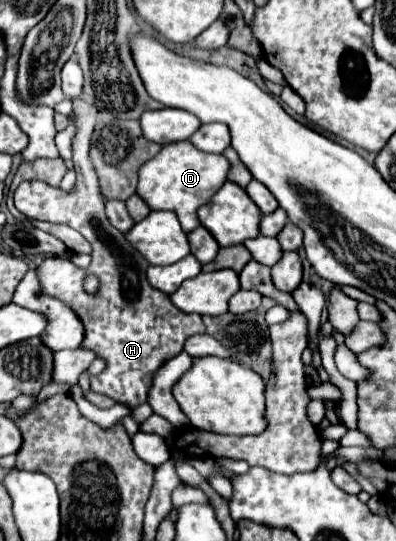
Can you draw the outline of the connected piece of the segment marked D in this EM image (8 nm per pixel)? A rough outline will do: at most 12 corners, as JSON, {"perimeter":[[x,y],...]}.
{"perimeter":[[191,141],[141,167],[137,193],[189,233],[229,161]]}

